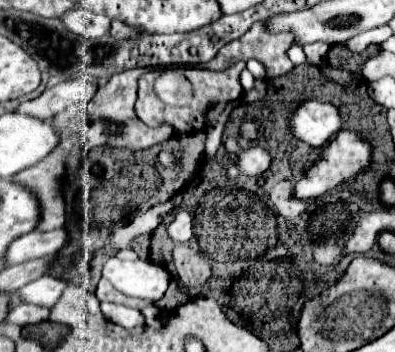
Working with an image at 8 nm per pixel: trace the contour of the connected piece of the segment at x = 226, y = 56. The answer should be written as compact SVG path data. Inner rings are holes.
M259 21L245 35L227 43L213 61L205 63L205 67L211 71L223 71L231 67L235 61L257 59L263 63L267 79L275 79L294 68L285 53L291 47L293 39L295 39L293 33L289 31L271 33L267 31L267 21Z

